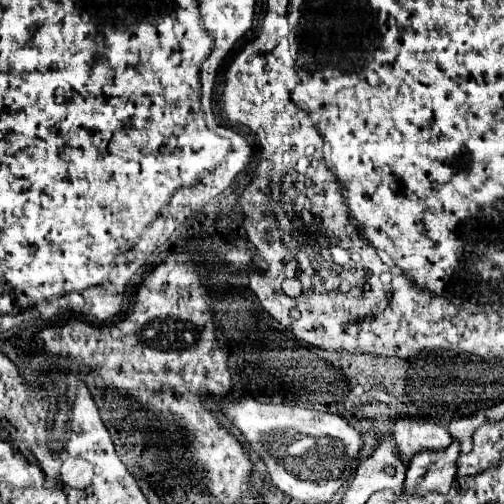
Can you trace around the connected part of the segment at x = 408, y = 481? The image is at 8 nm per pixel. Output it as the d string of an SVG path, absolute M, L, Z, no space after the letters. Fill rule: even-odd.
M453 442L445 452L421 452L421 456L413 456L413 464L407 468L403 492L411 496L425 496L427 492L447 494L455 480L455 462L459 454L457 442Z

